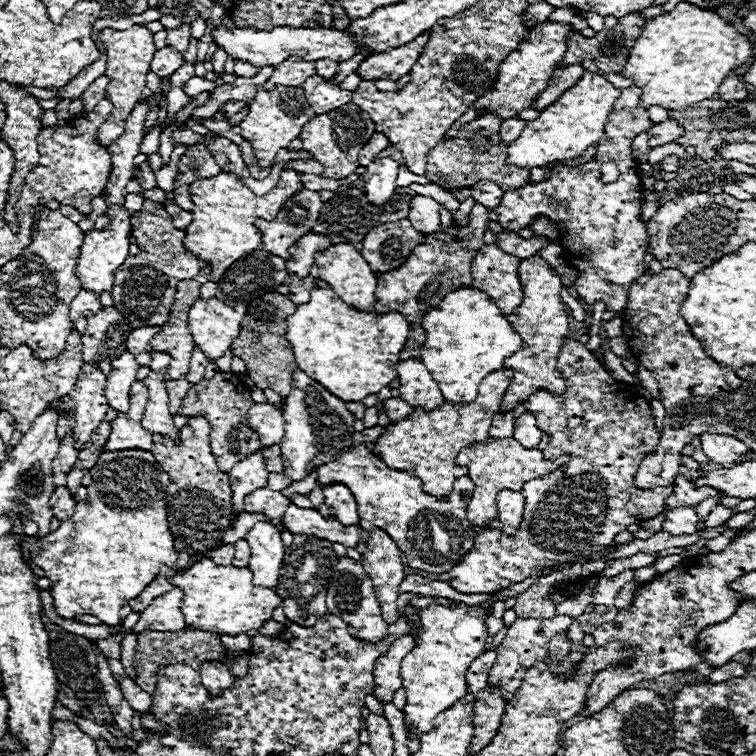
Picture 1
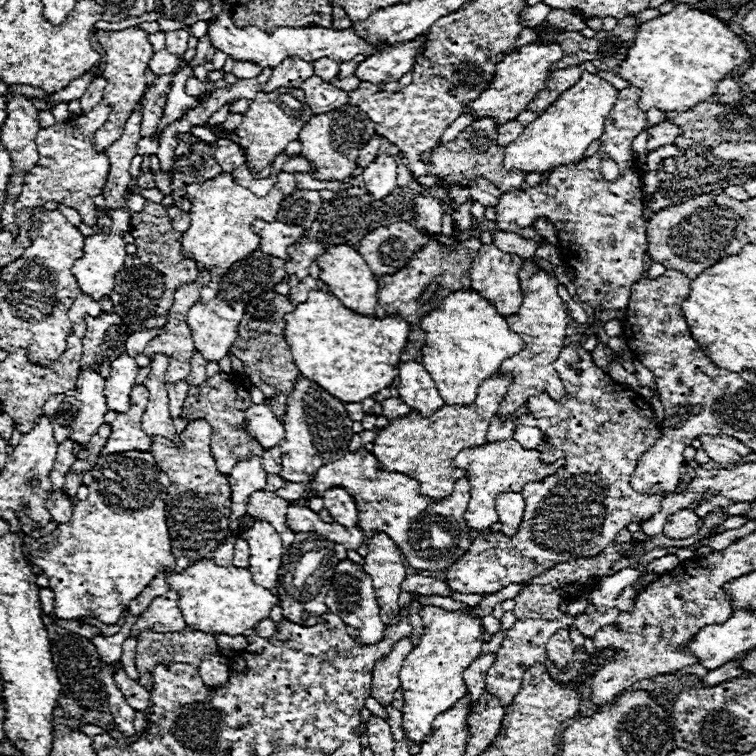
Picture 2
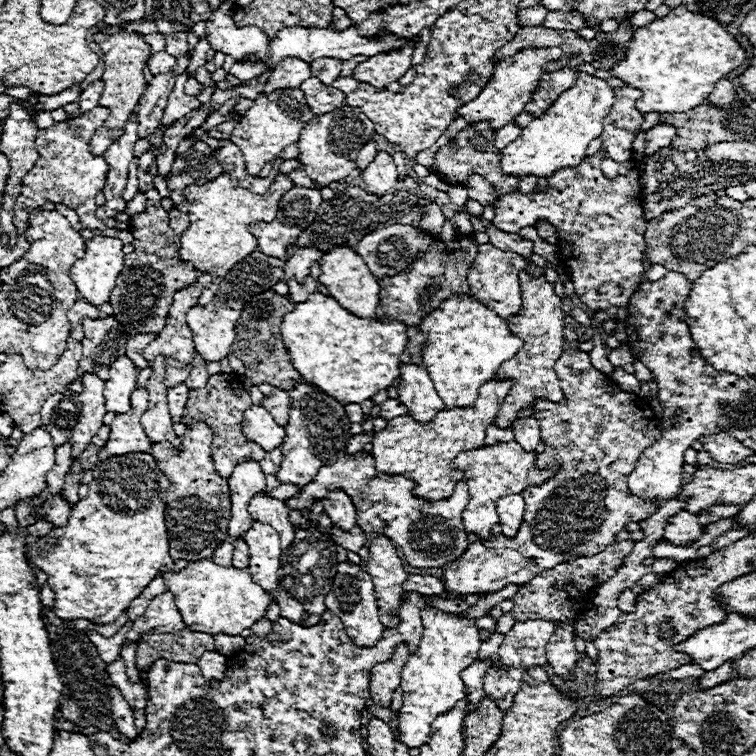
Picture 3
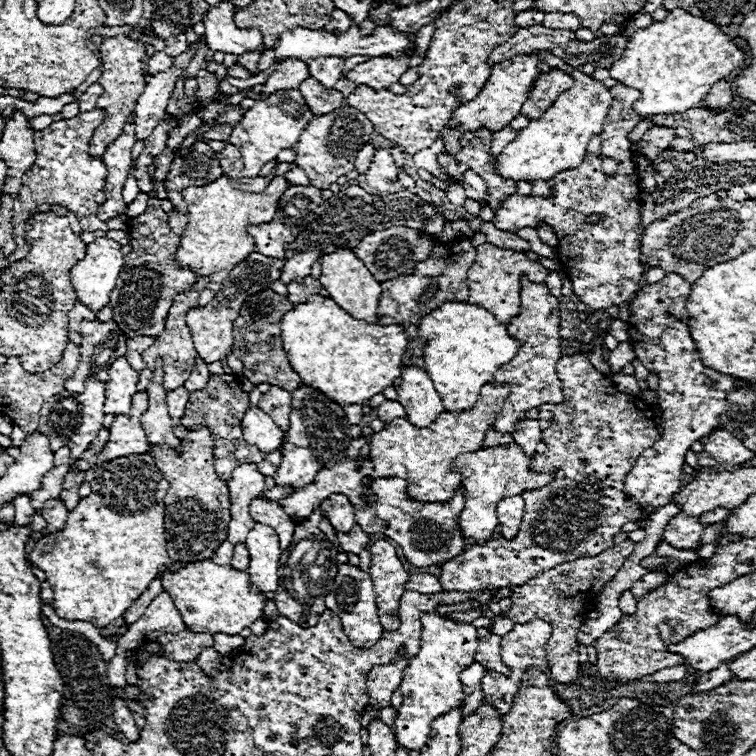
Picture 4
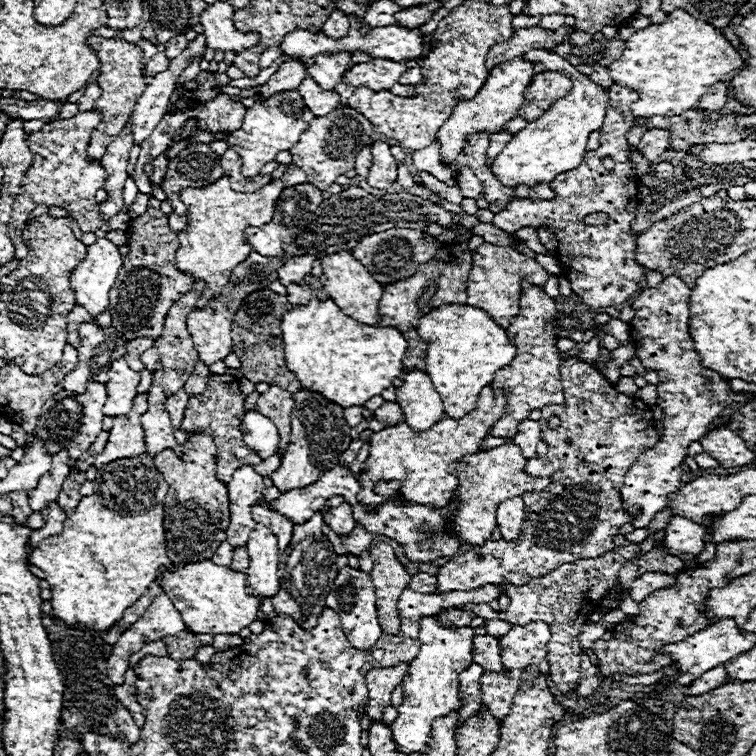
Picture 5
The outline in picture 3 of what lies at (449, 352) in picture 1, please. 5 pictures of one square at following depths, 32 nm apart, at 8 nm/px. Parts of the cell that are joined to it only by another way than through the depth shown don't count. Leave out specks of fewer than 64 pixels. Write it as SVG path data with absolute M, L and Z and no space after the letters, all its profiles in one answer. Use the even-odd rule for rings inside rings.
M454 296L454 300L440 304L438 310L420 320L420 332L426 336L422 348L424 368L448 410L474 406L478 388L492 380L500 364L514 358L522 348L522 340L508 330L506 322L470 296Z

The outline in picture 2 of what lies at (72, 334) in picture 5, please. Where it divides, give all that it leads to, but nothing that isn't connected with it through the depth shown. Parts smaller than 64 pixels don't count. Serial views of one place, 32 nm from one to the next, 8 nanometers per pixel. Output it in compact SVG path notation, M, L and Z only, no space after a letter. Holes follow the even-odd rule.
M78 294L78 298L74 300L72 308L68 310L68 318L70 318L70 322L74 322L72 324L72 334L78 336L78 338L82 338L84 330L86 330L84 316L98 316L98 314L100 314L100 304L94 302L94 300L90 300L84 294Z

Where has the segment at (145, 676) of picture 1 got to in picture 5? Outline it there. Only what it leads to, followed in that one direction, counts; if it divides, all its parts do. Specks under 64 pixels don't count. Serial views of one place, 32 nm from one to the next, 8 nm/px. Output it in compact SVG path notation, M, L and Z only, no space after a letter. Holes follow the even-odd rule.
M180 632L178 636L166 636L166 646L168 646L168 656L174 660L186 660L194 658L196 650L200 646L212 644L212 636L198 636L192 632Z

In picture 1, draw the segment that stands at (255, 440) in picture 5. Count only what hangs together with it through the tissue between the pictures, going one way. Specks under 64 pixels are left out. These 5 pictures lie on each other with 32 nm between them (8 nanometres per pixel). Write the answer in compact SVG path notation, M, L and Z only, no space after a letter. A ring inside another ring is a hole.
M252 404L246 414L250 428L258 434L262 446L280 444L284 438L284 418L278 408L272 404Z

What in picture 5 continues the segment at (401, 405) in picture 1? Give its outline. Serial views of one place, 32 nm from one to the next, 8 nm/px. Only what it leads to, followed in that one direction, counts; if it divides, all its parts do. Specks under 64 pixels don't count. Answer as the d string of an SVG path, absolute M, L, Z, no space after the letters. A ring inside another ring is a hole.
M384 402L374 412L374 420L378 420L382 424L382 428L388 428L388 426L398 424L400 420L404 420L404 414L402 414L402 410L400 410L400 406L396 402Z

